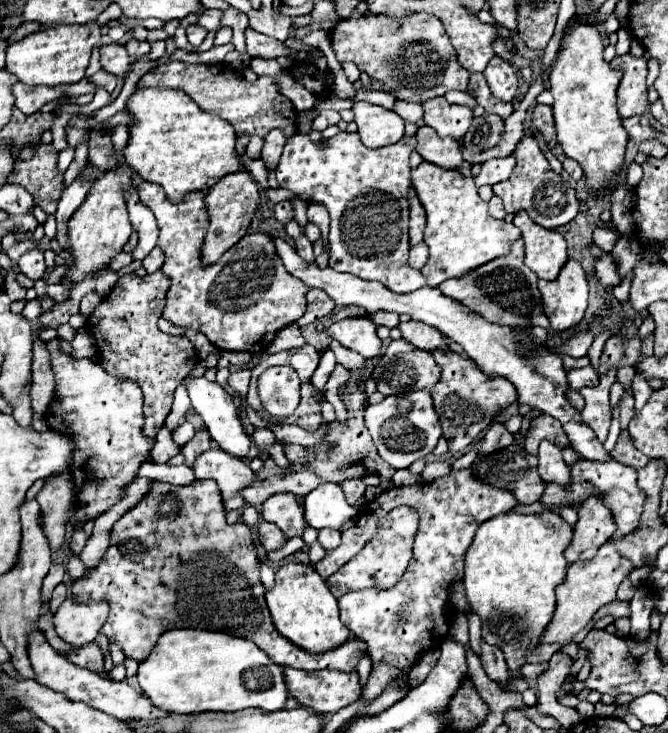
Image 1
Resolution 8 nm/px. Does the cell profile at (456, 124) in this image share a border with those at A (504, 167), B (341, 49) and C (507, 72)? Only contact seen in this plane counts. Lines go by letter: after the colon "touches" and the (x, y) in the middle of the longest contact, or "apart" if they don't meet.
A: apart
B: touches (432, 98)
C: apart

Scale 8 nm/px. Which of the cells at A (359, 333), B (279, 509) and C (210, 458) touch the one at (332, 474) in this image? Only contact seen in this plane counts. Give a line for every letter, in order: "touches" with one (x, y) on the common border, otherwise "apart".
A: touches (350, 348)
B: touches (274, 493)
C: touches (250, 485)

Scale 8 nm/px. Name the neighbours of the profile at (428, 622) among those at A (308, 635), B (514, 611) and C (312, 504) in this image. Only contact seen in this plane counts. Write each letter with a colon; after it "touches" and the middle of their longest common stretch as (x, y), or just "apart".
A: touches (340, 619)
B: touches (474, 537)
C: touches (354, 522)

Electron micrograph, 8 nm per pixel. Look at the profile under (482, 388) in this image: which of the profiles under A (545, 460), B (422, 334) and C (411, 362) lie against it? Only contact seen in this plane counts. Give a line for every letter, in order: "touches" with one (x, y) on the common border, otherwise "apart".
A: apart
B: touches (440, 350)
C: touches (439, 369)

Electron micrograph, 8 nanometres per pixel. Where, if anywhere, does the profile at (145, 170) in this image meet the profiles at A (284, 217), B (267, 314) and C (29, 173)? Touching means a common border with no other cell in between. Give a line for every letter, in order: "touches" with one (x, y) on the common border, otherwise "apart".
A: apart
B: touches (165, 192)
C: apart

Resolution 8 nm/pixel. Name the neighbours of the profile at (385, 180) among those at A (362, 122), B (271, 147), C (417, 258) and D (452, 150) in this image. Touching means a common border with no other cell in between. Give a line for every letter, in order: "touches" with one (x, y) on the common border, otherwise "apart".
A: touches (378, 147)
B: touches (281, 154)
C: touches (408, 259)
D: touches (416, 142)

